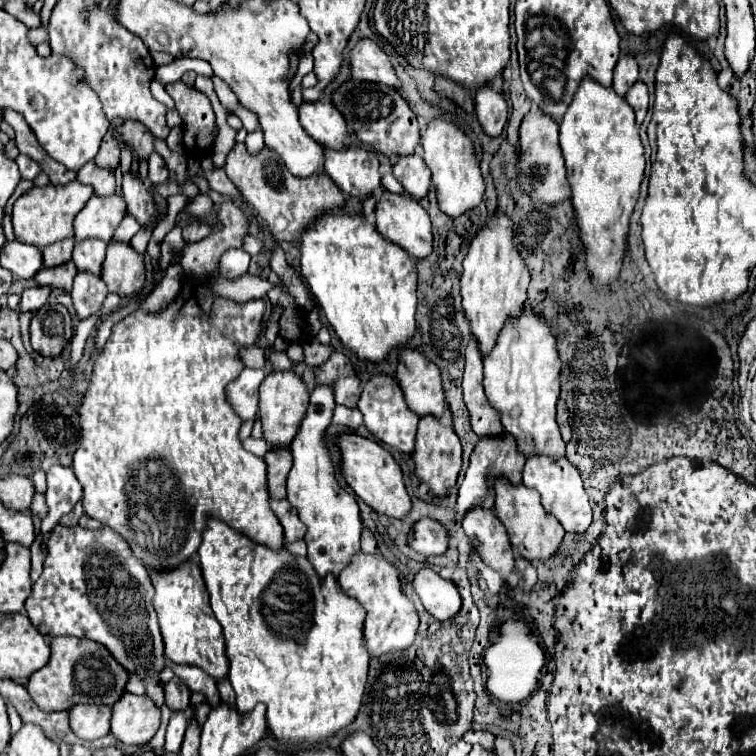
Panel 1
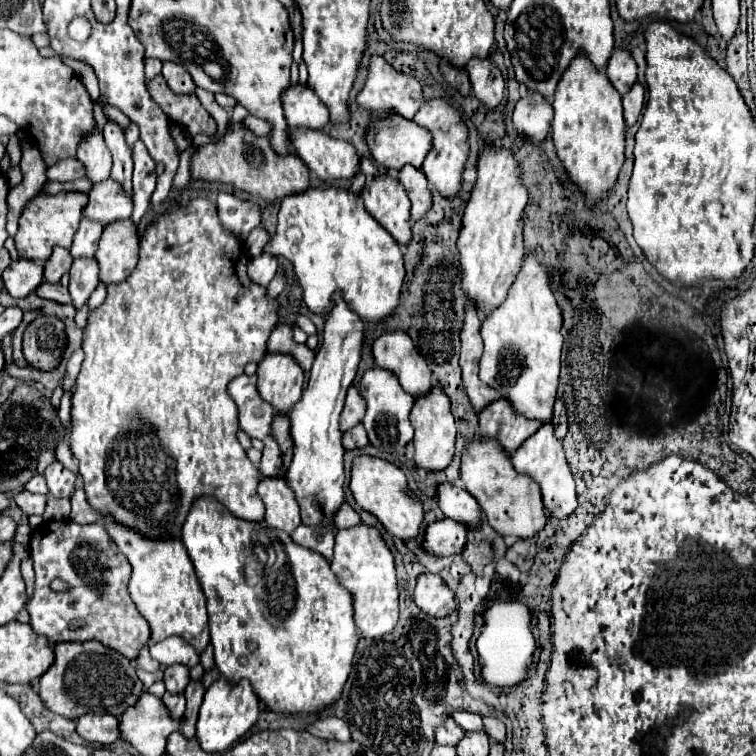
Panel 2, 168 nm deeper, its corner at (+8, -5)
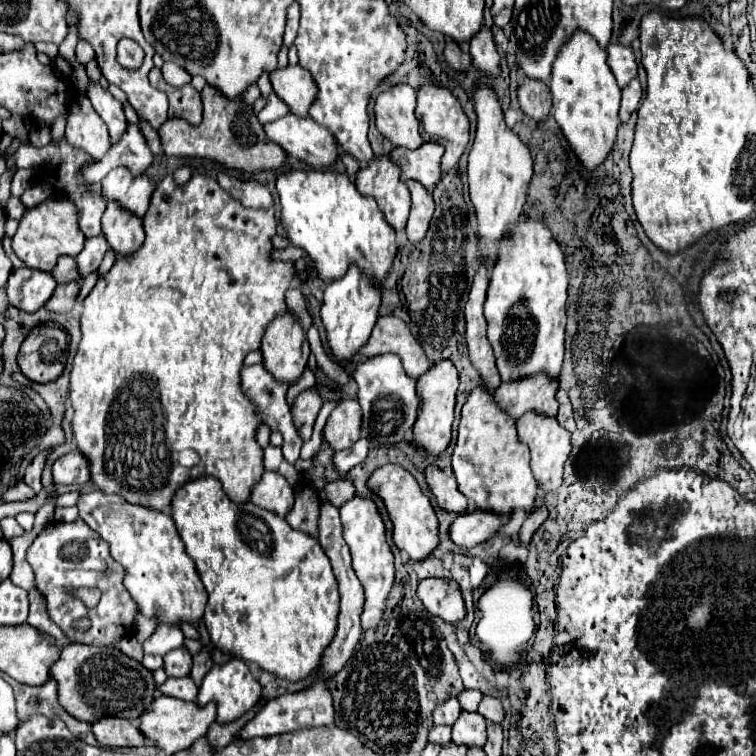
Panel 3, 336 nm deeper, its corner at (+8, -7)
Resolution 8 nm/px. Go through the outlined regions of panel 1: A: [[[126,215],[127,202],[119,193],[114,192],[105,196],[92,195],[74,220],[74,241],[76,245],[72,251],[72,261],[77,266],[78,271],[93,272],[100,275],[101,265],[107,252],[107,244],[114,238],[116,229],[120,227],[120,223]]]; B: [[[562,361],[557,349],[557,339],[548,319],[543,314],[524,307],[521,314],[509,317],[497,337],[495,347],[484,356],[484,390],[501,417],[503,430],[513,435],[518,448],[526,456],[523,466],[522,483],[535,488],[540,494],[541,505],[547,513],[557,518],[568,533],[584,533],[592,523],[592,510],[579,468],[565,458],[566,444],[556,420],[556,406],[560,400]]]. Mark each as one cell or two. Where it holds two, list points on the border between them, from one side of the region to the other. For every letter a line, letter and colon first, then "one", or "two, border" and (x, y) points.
A: two, border (107, 242), (100, 238), (89, 237), (76, 243)
B: two, border (564, 457), (554, 458), (535, 452), (526, 458)

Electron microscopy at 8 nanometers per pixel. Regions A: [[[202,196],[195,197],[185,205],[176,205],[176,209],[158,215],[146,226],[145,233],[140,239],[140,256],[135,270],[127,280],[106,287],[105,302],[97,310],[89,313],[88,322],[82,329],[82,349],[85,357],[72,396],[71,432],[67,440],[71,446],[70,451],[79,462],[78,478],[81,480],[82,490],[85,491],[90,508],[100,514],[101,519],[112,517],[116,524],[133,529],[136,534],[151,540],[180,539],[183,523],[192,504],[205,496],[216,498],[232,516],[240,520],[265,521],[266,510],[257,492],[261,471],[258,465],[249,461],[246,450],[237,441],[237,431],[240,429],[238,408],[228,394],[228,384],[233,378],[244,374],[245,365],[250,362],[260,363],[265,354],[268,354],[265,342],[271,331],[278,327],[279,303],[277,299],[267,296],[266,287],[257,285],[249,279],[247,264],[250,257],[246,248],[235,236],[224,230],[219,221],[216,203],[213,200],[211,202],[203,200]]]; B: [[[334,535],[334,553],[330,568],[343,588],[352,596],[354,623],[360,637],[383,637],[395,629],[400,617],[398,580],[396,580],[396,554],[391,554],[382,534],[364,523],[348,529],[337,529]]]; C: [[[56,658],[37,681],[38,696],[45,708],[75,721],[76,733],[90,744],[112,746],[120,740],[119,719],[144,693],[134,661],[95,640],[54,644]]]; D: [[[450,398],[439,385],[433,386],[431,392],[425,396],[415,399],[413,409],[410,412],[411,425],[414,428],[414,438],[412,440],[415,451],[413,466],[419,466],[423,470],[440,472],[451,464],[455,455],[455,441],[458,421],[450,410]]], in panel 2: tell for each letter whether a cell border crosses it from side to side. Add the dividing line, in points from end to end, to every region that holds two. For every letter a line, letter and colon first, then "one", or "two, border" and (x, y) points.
A: one
B: one
C: two, border (117, 717), (109, 713), (85, 713), (73, 720)
D: one

